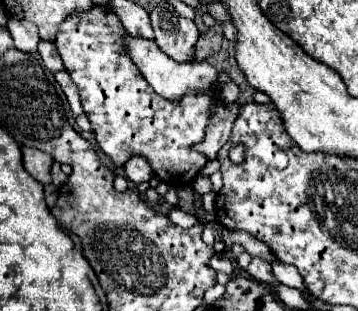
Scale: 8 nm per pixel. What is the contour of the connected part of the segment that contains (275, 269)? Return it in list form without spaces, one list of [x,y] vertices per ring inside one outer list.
[[[276,260],[272,262],[272,272],[281,284],[291,286],[291,288],[297,288],[297,290],[301,290],[303,294],[309,292],[307,286],[303,284],[303,278],[301,278],[299,270],[297,270],[295,266],[291,266],[291,264],[283,264],[283,262]]]

